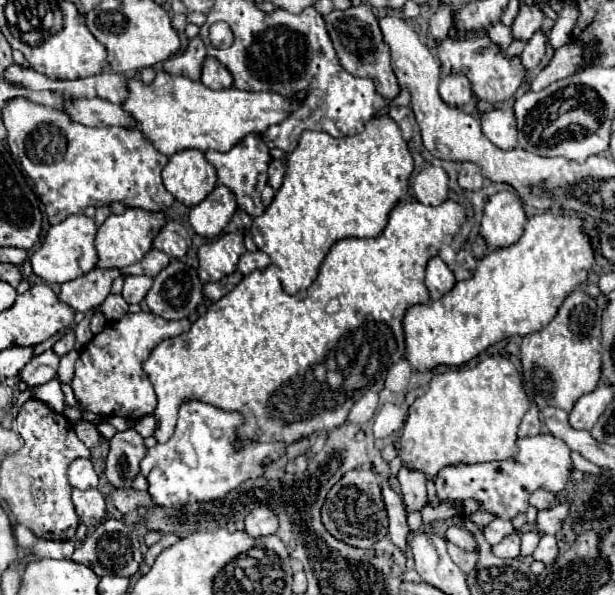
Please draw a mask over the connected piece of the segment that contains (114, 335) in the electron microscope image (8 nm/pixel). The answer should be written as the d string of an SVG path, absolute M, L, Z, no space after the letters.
M146 311L126 313L120 321L106 325L106 329L94 335L92 341L80 351L80 357L76 361L76 373L70 383L76 399L92 413L120 415L130 419L150 415L156 409L156 393L142 369L142 363L160 341L182 335L188 329L188 319L166 321Z

